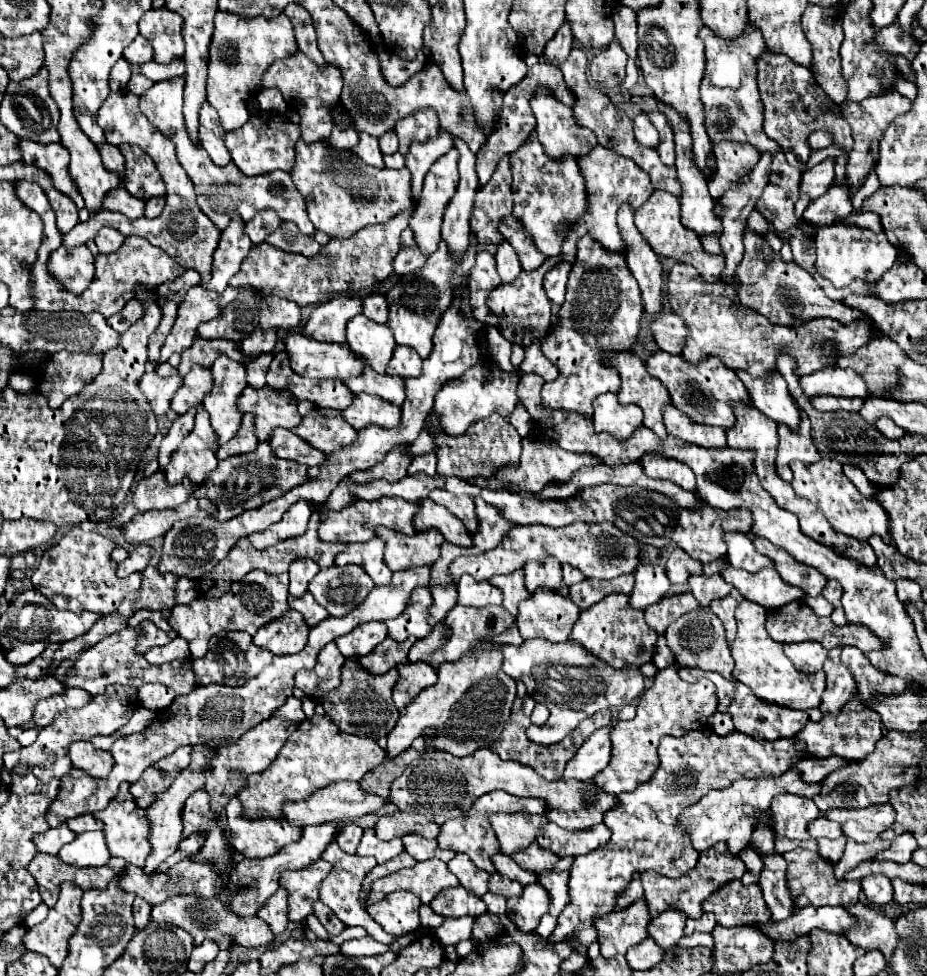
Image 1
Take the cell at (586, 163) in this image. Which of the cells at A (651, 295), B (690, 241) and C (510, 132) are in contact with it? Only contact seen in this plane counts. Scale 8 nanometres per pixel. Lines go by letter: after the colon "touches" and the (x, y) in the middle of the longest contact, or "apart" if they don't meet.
A: touches (617, 224)
B: touches (645, 200)
C: apart

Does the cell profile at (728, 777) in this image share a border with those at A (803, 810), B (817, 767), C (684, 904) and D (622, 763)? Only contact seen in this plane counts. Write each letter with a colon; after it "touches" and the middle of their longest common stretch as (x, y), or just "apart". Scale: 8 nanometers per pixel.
A: apart
B: touches (801, 759)
C: touches (669, 876)
D: touches (659, 761)

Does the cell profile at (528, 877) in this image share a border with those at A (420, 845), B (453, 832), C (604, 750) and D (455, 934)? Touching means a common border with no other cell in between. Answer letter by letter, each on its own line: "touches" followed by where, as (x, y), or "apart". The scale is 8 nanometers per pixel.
A: apart
B: touches (492, 861)
C: apart
D: apart

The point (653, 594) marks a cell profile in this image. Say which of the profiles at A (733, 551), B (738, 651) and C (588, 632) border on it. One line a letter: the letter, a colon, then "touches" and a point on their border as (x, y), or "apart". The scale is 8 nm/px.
A: apart
B: apart
C: touches (633, 606)

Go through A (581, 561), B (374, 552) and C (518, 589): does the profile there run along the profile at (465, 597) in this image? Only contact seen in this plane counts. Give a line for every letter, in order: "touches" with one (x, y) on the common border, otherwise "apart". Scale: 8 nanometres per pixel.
A: touches (472, 576)
B: apart
C: touches (497, 589)

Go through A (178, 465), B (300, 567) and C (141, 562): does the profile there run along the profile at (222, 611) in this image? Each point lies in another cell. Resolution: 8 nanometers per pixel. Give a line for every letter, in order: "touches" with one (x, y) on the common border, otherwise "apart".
A: apart
B: touches (289, 582)
C: apart

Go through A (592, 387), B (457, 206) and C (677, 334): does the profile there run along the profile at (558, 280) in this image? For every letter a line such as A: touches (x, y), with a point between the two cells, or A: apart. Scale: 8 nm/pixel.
A: touches (566, 283)
B: apart
C: apart

